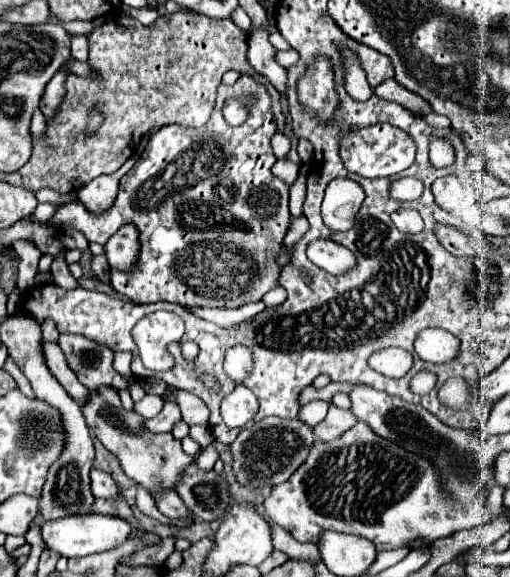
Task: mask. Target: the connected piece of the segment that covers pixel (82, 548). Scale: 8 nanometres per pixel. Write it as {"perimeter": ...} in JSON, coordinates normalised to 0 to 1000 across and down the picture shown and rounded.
{"perimeter":[[[178,891],[178,894],[135,894],[135,898],[116,898],[116,901],[80,901],[76,898],[76,912],[80,912],[80,932],[88,943],[88,953],[108,957],[116,964],[127,967],[159,967],[159,964],[175,964],[182,957],[206,957],[218,950],[237,946],[249,936],[249,925],[261,922],[265,915],[225,894],[198,894],[198,891]]]}

